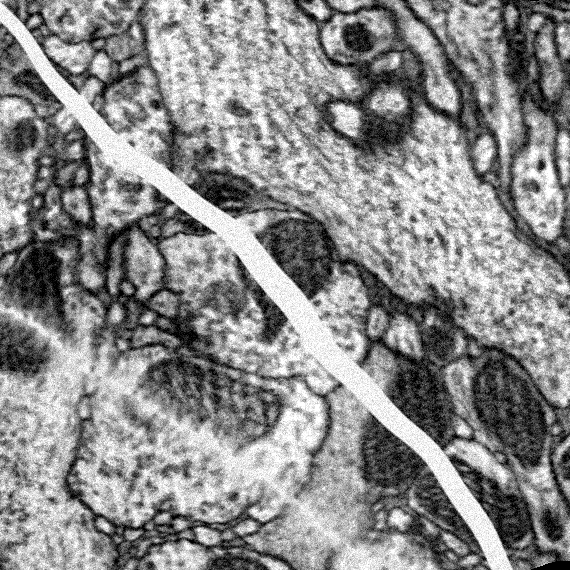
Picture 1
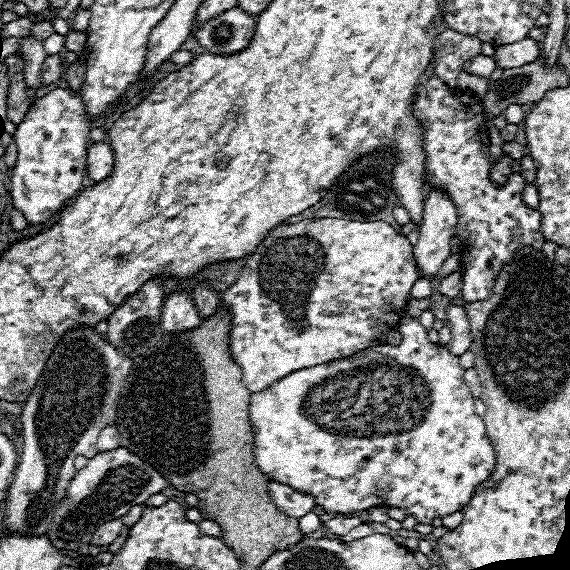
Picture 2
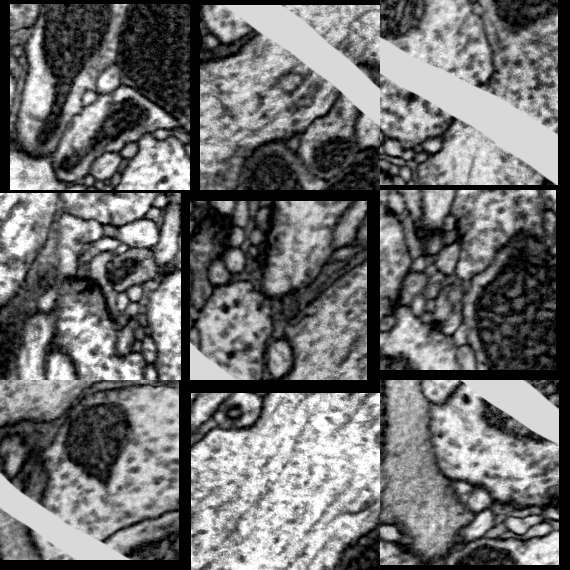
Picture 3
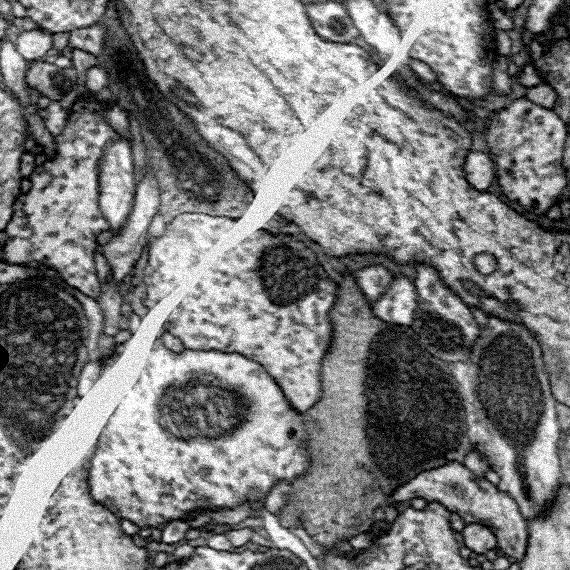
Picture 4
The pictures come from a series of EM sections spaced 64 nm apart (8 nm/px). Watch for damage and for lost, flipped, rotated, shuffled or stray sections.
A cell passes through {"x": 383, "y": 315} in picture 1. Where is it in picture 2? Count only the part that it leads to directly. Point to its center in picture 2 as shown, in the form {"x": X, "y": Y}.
{"x": 205, "y": 296}

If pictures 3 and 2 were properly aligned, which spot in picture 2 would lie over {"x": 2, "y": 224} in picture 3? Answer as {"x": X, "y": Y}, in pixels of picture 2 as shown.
{"x": 385, "y": 41}

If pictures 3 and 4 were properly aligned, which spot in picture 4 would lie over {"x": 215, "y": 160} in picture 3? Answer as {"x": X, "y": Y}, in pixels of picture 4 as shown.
{"x": 563, "y": 346}

